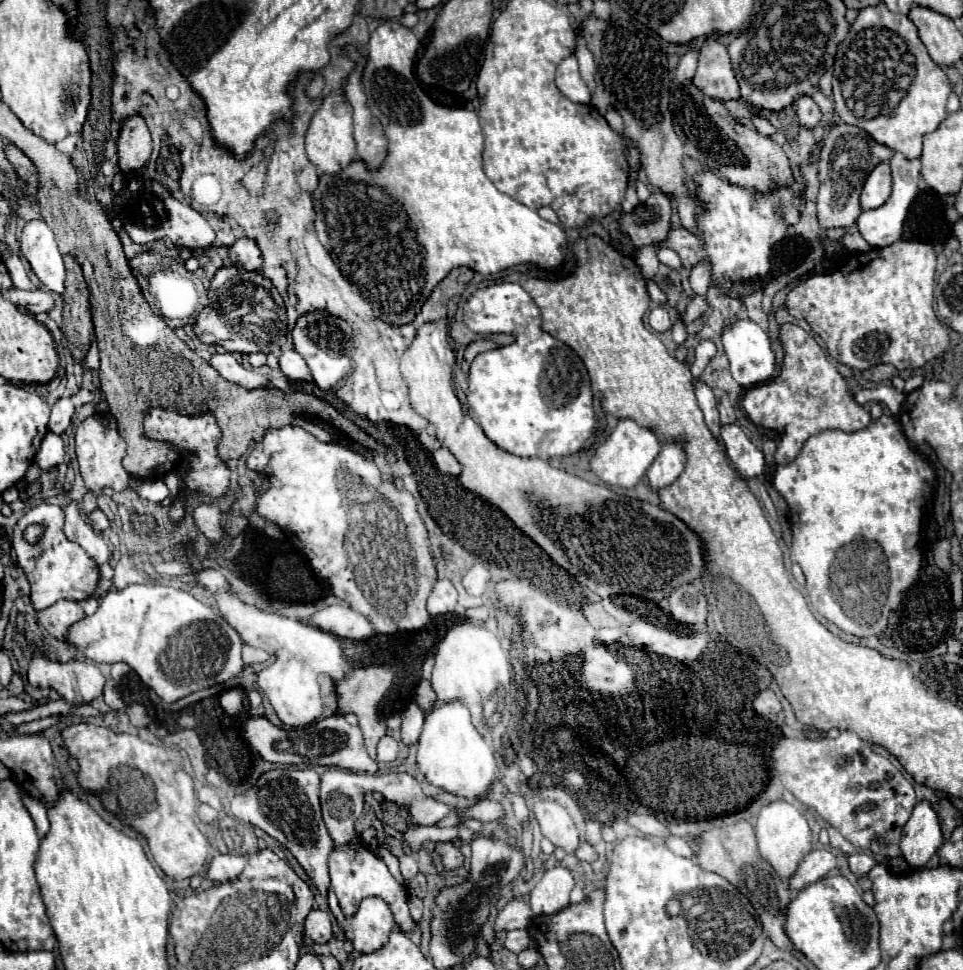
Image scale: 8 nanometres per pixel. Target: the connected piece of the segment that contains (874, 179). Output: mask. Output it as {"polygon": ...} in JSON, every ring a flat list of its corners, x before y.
{"polygon":[[879,163,861,191,861,209,877,209,881,207,891,195,891,169,889,163]]}

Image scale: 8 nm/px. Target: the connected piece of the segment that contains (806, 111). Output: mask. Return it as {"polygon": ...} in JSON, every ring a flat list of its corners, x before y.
{"polygon":[[807,95,797,101,797,117,799,117,799,125,805,129,815,129,823,119,817,103]]}

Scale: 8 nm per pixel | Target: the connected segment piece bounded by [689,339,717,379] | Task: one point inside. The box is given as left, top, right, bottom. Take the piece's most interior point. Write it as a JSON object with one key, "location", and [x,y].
{"location":[705,350]}

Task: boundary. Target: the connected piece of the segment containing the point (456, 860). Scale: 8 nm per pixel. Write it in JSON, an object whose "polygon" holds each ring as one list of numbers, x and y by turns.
{"polygon":[[439,843,437,851,439,851,439,855,443,859,443,867,447,871,463,865,463,855,461,855,461,851,453,843]]}

